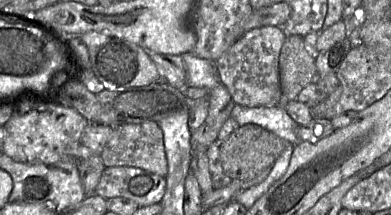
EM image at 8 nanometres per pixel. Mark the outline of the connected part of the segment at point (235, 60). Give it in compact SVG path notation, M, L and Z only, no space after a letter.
M262 26L254 28L241 36L215 62L220 83L229 90L234 102L242 107L276 107L282 106L285 99L280 85L280 53L287 34L279 26Z

